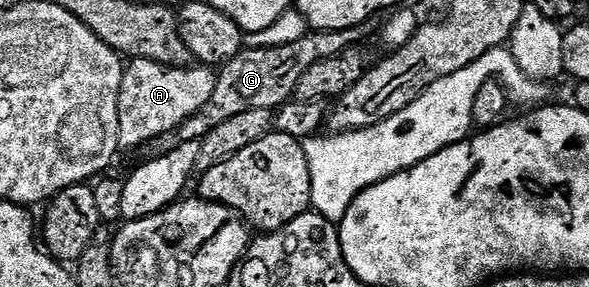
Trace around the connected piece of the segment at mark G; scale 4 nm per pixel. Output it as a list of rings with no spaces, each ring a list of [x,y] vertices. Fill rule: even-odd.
[[[377,16],[361,21],[350,29],[315,29],[307,31],[302,38],[294,43],[284,43],[282,46],[265,46],[263,49],[243,48],[231,61],[226,62],[217,70],[216,88],[212,95],[196,115],[184,119],[180,127],[144,143],[136,151],[139,162],[160,159],[168,155],[168,151],[176,151],[180,143],[185,141],[202,141],[213,129],[220,127],[228,119],[236,115],[244,115],[244,111],[253,109],[277,110],[279,105],[285,105],[298,92],[300,78],[308,67],[320,63],[320,59],[332,59],[340,55],[344,49],[352,49],[361,46],[361,41],[366,41],[370,36],[377,34],[380,29],[380,21]]]

